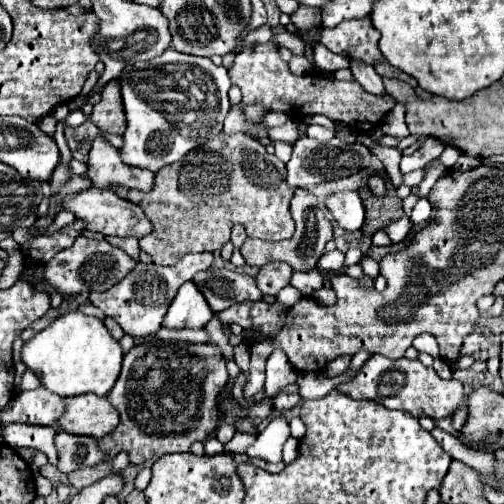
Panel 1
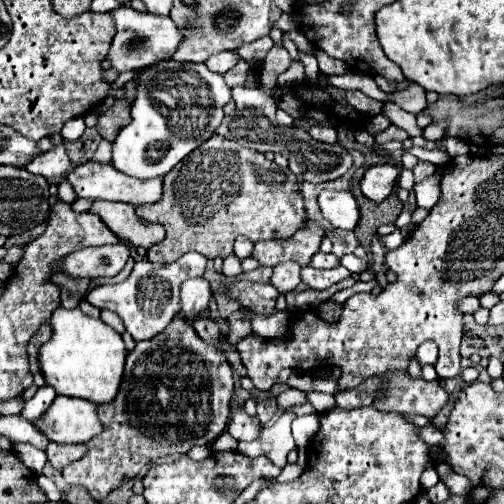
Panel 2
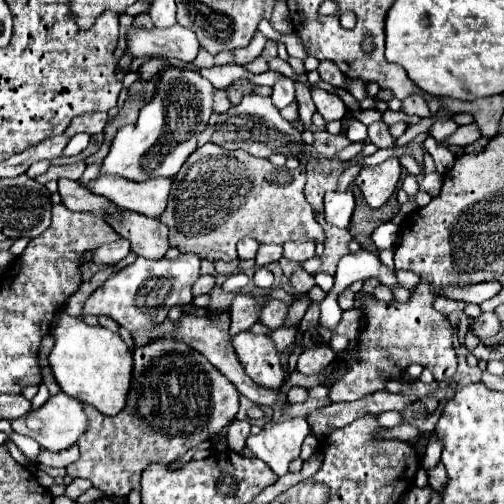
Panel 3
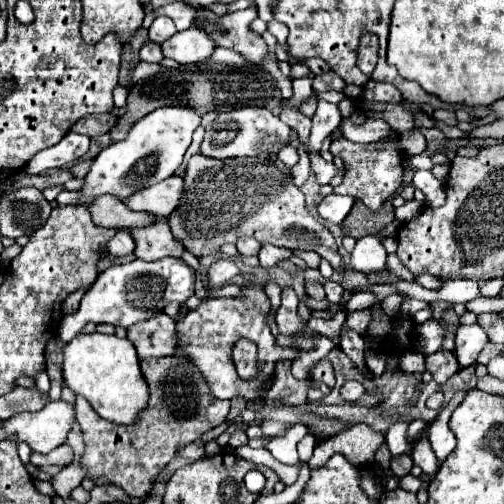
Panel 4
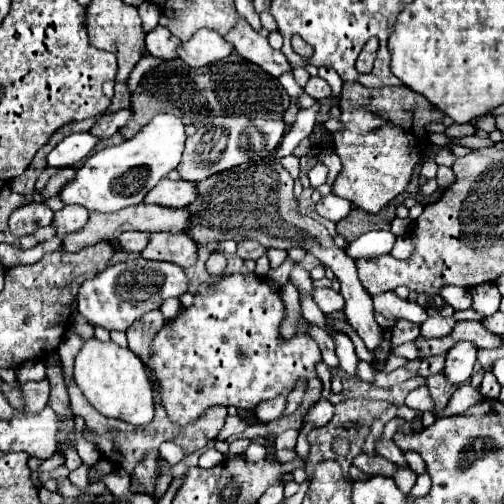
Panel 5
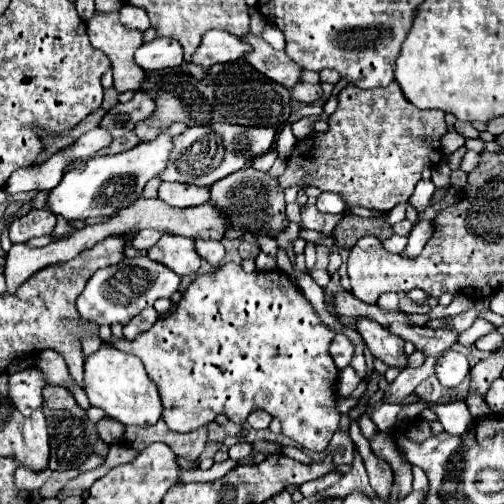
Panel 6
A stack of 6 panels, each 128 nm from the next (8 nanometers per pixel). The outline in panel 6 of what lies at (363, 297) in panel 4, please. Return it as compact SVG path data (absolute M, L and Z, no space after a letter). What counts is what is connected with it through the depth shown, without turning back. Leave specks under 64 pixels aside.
M392 292L392 294L382 294L376 304L378 304L382 310L386 310L386 312L400 312L400 300L398 300L398 294L396 294L396 292Z

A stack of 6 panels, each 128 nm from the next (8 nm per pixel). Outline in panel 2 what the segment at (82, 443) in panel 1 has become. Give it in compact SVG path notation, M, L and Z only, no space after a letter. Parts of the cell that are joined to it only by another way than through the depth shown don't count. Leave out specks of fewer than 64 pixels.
M50 442L46 456L56 470L64 470L68 464L80 460L86 454L86 444L56 444Z

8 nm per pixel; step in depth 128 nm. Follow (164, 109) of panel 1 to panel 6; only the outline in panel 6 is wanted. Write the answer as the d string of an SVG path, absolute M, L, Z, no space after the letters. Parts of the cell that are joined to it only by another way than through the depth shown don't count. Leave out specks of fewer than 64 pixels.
M164 128L150 142L140 142L138 146L120 154L90 158L82 166L68 170L62 182L48 194L50 212L62 214L66 220L86 220L106 218L112 216L116 210L130 206L134 200L142 196L146 182L164 172L164 168L168 166L172 140L174 136L168 132L168 128Z

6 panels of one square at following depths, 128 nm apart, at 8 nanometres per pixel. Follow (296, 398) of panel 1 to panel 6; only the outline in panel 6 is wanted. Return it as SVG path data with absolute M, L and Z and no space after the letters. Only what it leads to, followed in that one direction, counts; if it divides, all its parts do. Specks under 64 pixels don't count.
M256 410L256 412L252 412L252 414L248 416L248 424L250 424L252 428L256 428L256 430L262 430L262 428L268 428L270 418L272 418L272 416L268 416L268 412Z

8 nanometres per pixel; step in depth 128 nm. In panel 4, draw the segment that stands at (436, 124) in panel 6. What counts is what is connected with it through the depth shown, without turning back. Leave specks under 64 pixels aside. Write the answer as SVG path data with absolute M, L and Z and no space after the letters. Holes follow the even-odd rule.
M368 82L364 86L364 96L366 100L376 100L376 102L392 102L392 104L400 104L402 102L402 96L398 92L396 86L392 84L382 84L382 82ZM341 137L330 144L330 152L340 156L346 164L346 174L340 186L334 188L336 194L350 194L354 198L360 198L366 208L378 210L402 184L402 158L404 152L400 148L400 142L386 144L382 148L374 148L374 144L359 144Z

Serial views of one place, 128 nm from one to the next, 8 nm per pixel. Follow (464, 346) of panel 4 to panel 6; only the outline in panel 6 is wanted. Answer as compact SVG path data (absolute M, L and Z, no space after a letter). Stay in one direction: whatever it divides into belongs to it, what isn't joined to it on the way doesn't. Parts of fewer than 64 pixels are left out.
M448 350L438 358L436 376L440 384L446 388L456 388L468 376L468 372L470 372L470 364L462 352Z

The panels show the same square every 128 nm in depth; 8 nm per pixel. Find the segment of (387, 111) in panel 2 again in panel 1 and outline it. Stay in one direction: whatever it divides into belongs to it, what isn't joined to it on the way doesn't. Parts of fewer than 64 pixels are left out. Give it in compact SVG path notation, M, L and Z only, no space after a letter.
M352 60L352 74L356 80L360 80L360 84L374 94L384 94L384 86L382 86L382 78L376 74L376 70L372 66L368 66L362 60Z

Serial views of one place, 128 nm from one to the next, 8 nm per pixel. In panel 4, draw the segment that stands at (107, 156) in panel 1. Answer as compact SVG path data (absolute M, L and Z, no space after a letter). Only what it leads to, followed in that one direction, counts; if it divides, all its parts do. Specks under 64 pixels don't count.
M174 174L168 180L162 180L160 184L134 192L132 196L128 196L128 200L122 202L136 212L148 212L156 218L166 220L170 212L178 206L180 192L182 192L182 178Z

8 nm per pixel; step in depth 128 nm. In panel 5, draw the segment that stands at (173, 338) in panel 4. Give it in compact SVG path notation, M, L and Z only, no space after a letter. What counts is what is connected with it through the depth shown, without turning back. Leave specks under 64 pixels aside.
M160 310L156 312L148 312L144 314L140 320L136 320L136 324L132 324L132 328L126 330L128 334L128 348L132 352L136 352L140 356L142 362L146 362L152 356L152 340L156 336L156 332L166 324L164 316Z

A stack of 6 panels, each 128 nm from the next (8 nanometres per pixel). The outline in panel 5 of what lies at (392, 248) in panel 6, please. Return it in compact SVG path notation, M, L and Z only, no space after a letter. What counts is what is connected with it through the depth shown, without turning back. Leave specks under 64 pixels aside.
M384 230L366 232L364 236L360 236L358 240L354 240L346 248L346 254L350 258L354 258L354 260L384 256L384 254L390 254L390 250L394 246L394 240L396 240L396 236L392 232L384 232Z

